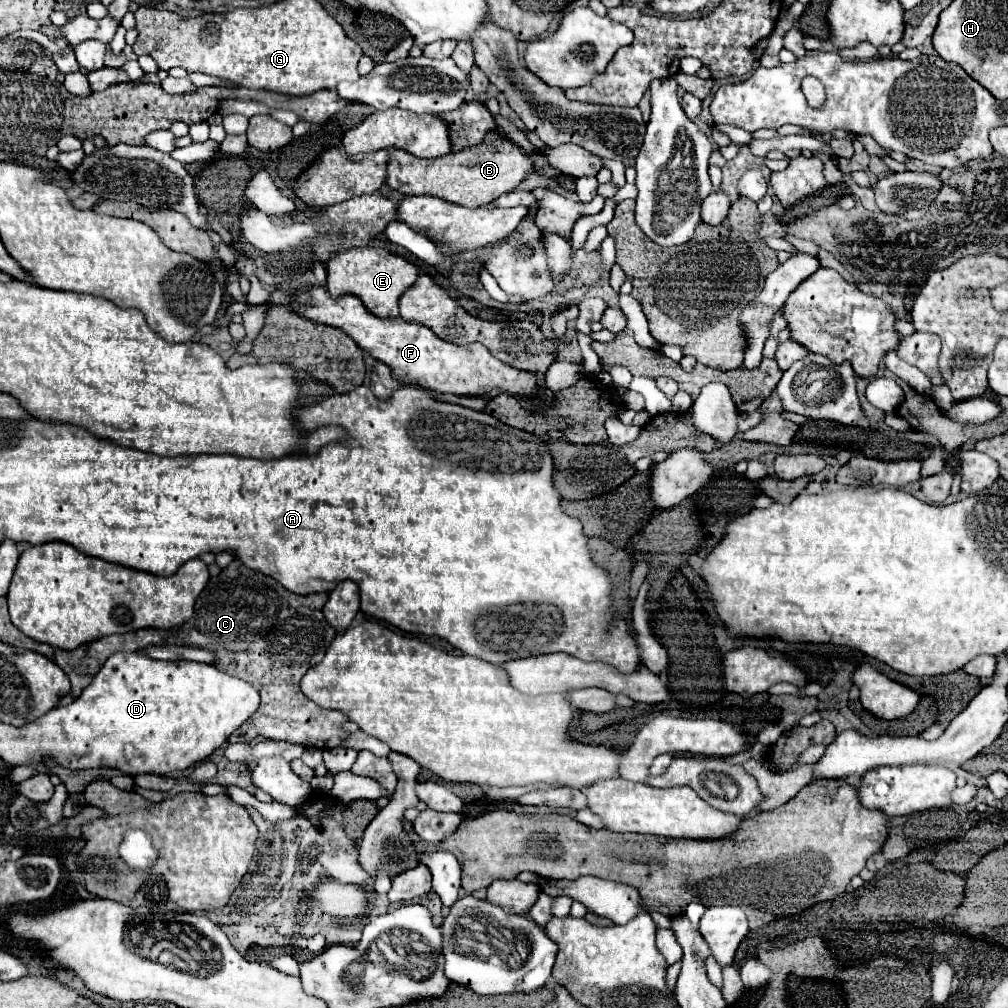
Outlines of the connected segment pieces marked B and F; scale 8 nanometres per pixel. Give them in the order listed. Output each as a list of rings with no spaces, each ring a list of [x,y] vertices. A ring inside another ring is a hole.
[[[496,130],[496,134],[488,134],[476,148],[466,148],[458,154],[446,154],[434,160],[422,160],[404,150],[392,148],[386,184],[408,196],[436,196],[458,206],[480,208],[498,196],[512,192],[532,172],[530,164],[530,158],[520,150],[520,146]]]
[[[320,288],[300,290],[298,302],[294,304],[300,316],[306,316],[318,324],[330,324],[334,328],[344,330],[354,342],[366,350],[372,358],[390,366],[394,378],[398,382],[406,382],[410,386],[420,386],[438,394],[458,394],[458,396],[478,396],[478,394],[492,394],[492,392],[506,392],[512,396],[534,396],[538,390],[536,376],[532,372],[524,372],[512,368],[490,354],[490,350],[482,344],[468,344],[456,346],[450,342],[440,340],[432,330],[416,322],[404,322],[402,318],[384,320],[370,314],[356,296],[342,296],[332,300],[332,296]],[[312,302],[312,306],[306,306]]]

